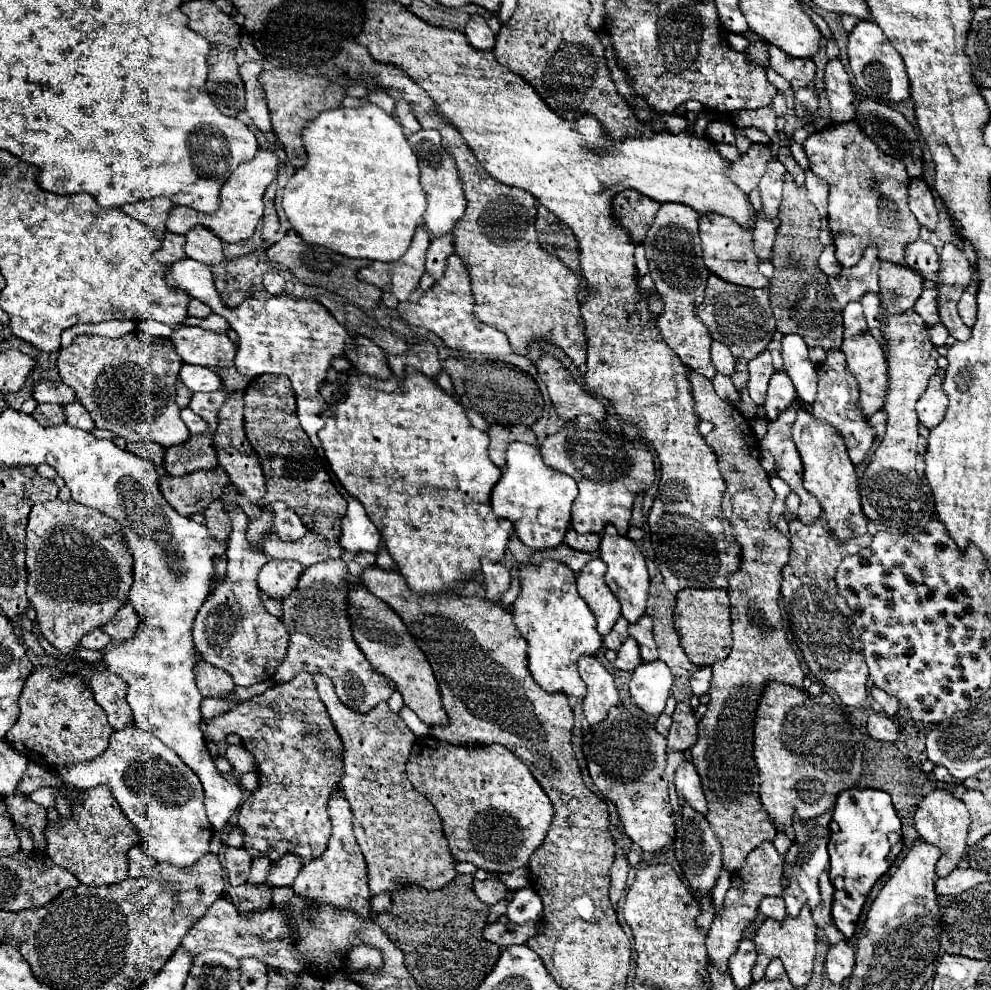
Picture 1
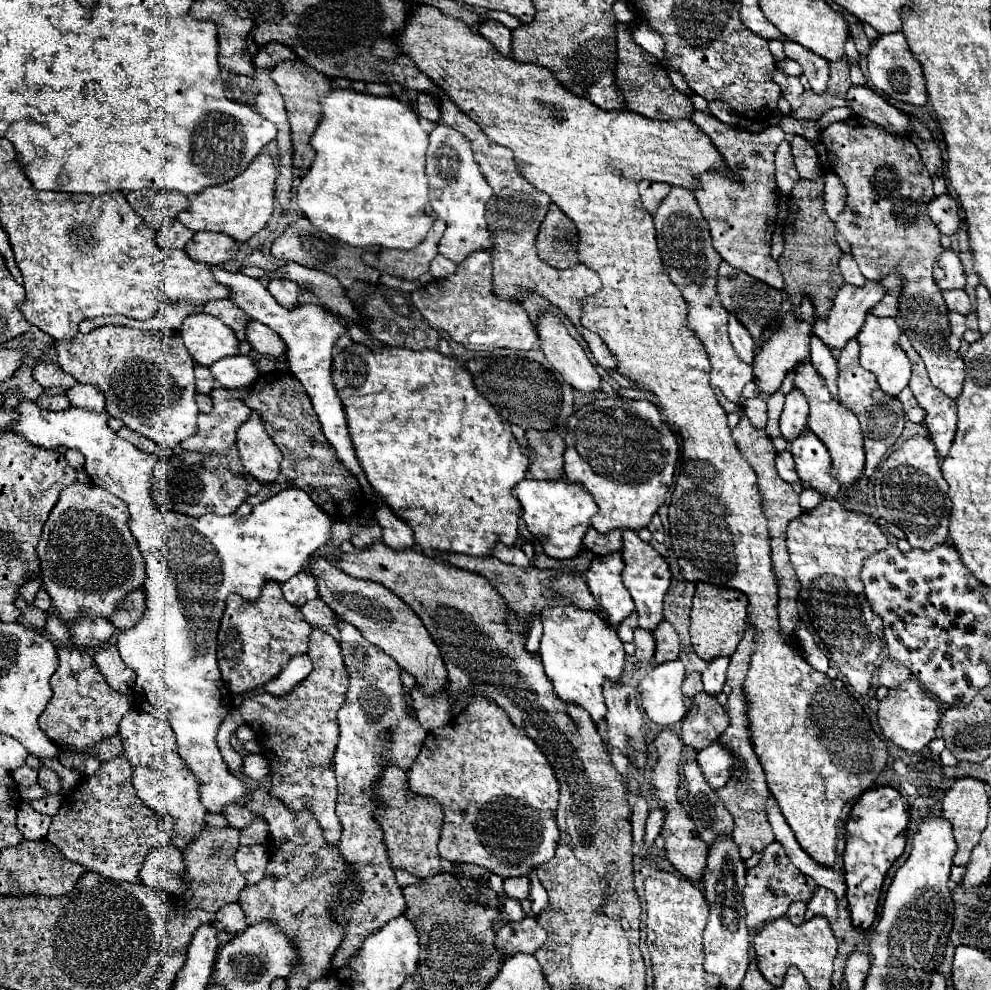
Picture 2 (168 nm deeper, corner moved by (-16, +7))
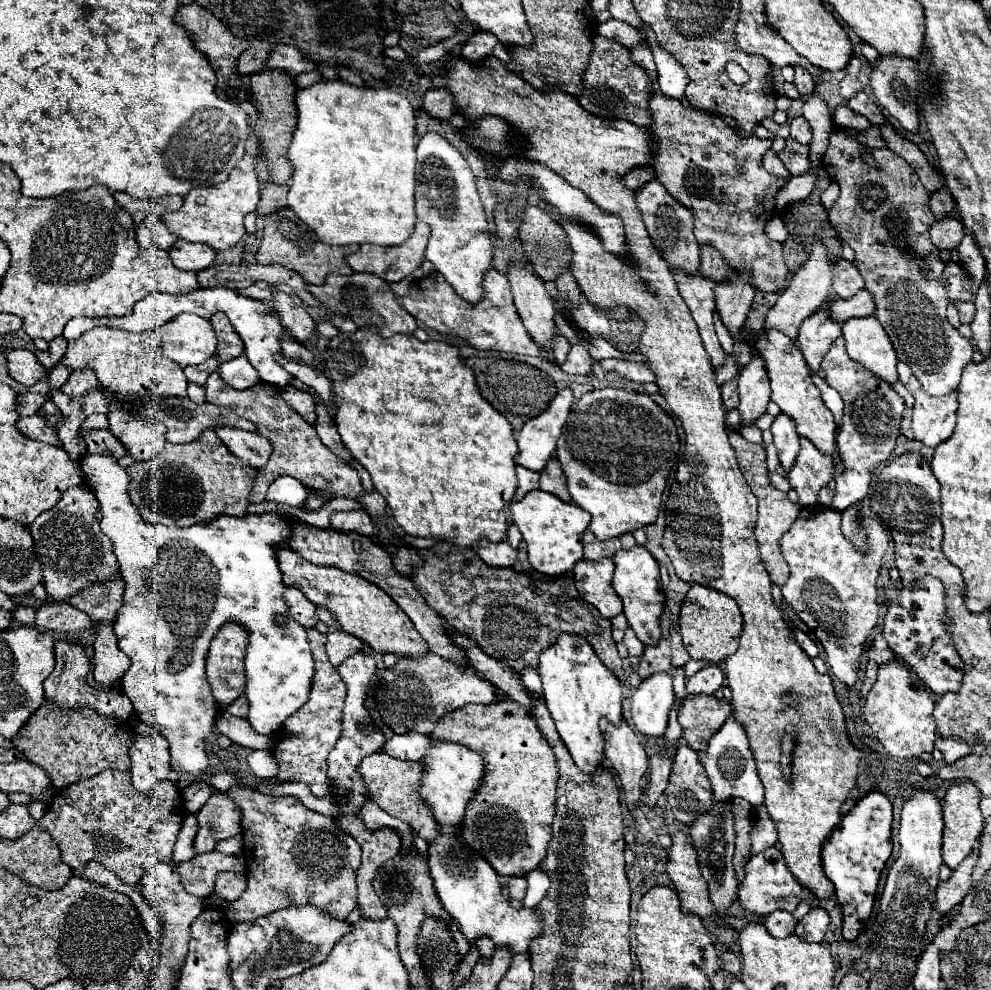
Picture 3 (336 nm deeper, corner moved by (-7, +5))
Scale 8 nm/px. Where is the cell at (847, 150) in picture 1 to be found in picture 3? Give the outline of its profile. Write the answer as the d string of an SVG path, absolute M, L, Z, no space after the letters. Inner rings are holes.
M835 127L829 135L829 147L821 157L821 167L825 167L827 175L839 183L841 195L835 201L835 205L829 211L829 221L843 243L847 243L855 251L853 265L859 269L859 273L865 279L865 287L873 293L877 311L875 317L885 327L897 357L907 361L919 383L923 385L923 391L929 395L941 397L947 393L953 393L959 385L963 367L971 361L973 347L969 339L961 337L955 327L945 317L945 309L949 305L947 293L943 289L943 261L939 259L939 249L929 239L929 225L935 221L935 215L929 209L929 191L919 181L917 173L903 161L897 153L883 149L869 149L867 145L859 143L853 135L853 129ZM871 151L871 157L875 159L875 165L869 165L863 161L863 153Z

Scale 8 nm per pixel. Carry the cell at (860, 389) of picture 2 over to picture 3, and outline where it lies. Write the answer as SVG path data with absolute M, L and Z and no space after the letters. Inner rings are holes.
M843 337L833 341L829 353L823 357L821 369L823 369L827 385L831 385L845 401L843 421L837 435L837 445L839 445L845 471L835 479L837 489L831 501L833 509L843 511L867 495L875 469L881 463L885 463L889 453L893 451L895 439L899 435L899 423L903 419L905 403L893 391L891 385L883 385L881 381L875 381L875 377L871 377L867 369L863 369L861 365L855 365L855 361L847 357Z

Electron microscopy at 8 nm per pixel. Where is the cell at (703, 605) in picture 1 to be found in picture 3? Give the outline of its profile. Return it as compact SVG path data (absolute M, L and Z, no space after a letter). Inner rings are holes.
M693 585L683 601L679 627L681 627L685 649L691 655L691 659L705 659L711 663L721 663L731 653L735 653L743 619L741 619L741 611L737 603L731 597L715 589L707 589L703 585Z

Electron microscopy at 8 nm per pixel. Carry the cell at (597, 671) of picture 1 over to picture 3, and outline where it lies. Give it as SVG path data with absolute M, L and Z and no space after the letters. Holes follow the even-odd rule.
M601 719L601 733L605 739L605 759L609 767L617 771L625 803L629 809L633 809L641 801L639 781L649 767L647 753L625 719L619 723Z

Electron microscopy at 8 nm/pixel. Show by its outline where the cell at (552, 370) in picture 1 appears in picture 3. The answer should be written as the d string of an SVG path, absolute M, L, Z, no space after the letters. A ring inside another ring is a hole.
M519 263L511 265L507 279L527 333L545 353L553 353L553 341L557 333L553 323L555 301L545 283L533 273L531 267L523 267Z

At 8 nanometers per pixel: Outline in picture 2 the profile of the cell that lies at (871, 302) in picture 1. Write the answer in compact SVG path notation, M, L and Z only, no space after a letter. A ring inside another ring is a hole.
M906 335L900 337L900 345L908 359L912 361L912 377L910 377L910 389L918 401L918 405L926 411L924 425L940 453L940 457L948 455L950 443L956 433L956 401L948 399L944 393L940 393L936 387L932 387L926 367L920 359L920 355L914 351Z

